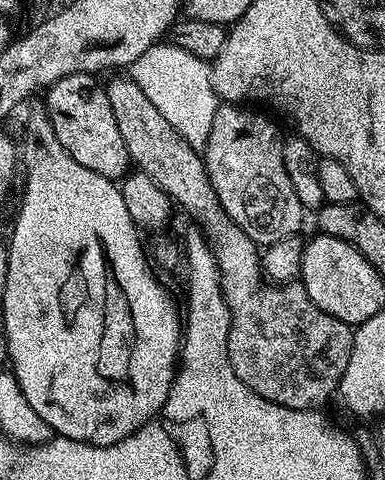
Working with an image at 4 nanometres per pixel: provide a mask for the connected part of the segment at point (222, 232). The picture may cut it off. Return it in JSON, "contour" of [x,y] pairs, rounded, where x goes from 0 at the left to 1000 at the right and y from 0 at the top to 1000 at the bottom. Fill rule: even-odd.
{"contour":[[[338,158],[322,163],[291,163],[275,171],[281,206],[286,208],[286,227],[296,233],[296,250],[306,256],[306,277],[317,283],[317,300],[327,300],[327,317],[332,319],[340,344],[351,352],[366,354],[379,367],[390,367],[390,375],[400,375],[400,383],[410,392],[421,392],[421,400],[431,400],[439,413],[460,431],[468,429],[512,463],[519,471],[532,471],[540,477],[535,485],[538,502],[545,506],[545,517],[561,535],[561,554],[571,560],[571,590],[577,592],[582,615],[587,617],[587,633],[600,642],[600,683],[597,696],[590,702],[590,738],[597,750],[600,765],[610,781],[655,815],[670,819],[683,831],[701,833],[704,840],[732,844],[743,850],[764,850],[766,856],[834,852],[839,840],[881,810],[888,783],[896,779],[899,758],[906,756],[909,725],[917,717],[917,681],[904,673],[878,667],[875,660],[857,658],[855,652],[836,650],[816,625],[805,625],[805,617],[795,608],[790,590],[771,583],[764,588],[740,588],[735,592],[699,592],[681,569],[681,529],[670,519],[668,506],[649,500],[649,492],[639,492],[639,483],[629,483],[629,475],[618,475],[618,467],[608,467],[608,458],[597,458],[597,450],[571,431],[566,408],[556,400],[556,392],[545,383],[545,367],[530,348],[530,333],[522,319],[501,308],[494,300],[483,300],[483,292],[473,292],[473,283],[462,283],[462,275],[452,275],[452,267],[442,267],[442,258],[423,246],[421,233],[410,233],[410,225],[400,225],[397,213],[369,194],[369,183],[358,183],[358,175],[348,175],[348,167]]]}

